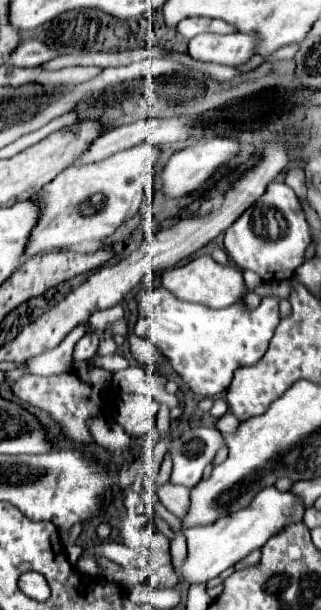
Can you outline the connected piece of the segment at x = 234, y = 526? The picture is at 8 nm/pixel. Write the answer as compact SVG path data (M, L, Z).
M271 485L271 487L263 487L263 491L259 491L255 495L255 499L251 501L249 507L233 511L231 515L217 519L211 525L185 529L187 557L177 571L179 583L189 585L189 587L197 585L197 583L207 583L209 579L213 579L221 571L225 571L229 565L233 565L235 561L249 555L253 549L261 549L267 543L267 539L271 535L279 533L285 525L301 521L303 511L305 511L305 507L299 497L295 497L293 493L281 493Z

